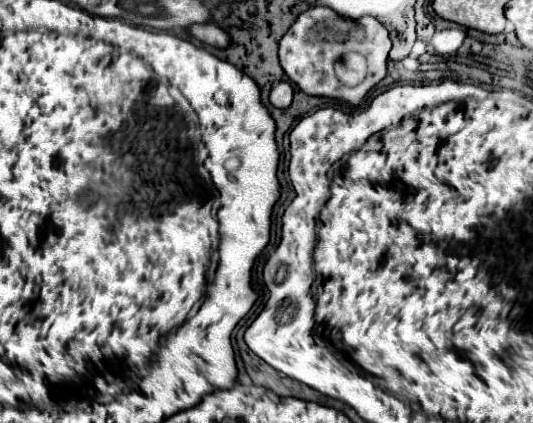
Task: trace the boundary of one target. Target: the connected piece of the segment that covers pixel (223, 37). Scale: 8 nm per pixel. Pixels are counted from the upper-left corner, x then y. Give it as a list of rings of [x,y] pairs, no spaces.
[[[209,23],[209,25],[193,25],[193,27],[189,29],[189,33],[191,33],[193,37],[197,37],[199,41],[209,43],[209,45],[213,45],[213,47],[219,47],[219,49],[231,47],[231,35],[225,33],[221,27],[213,25],[213,23]]]

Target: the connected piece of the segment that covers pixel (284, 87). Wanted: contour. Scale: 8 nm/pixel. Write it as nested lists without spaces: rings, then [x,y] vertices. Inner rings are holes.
[[[279,83],[277,87],[273,87],[271,91],[271,103],[273,107],[279,107],[279,109],[287,109],[293,101],[293,87],[289,83]]]

